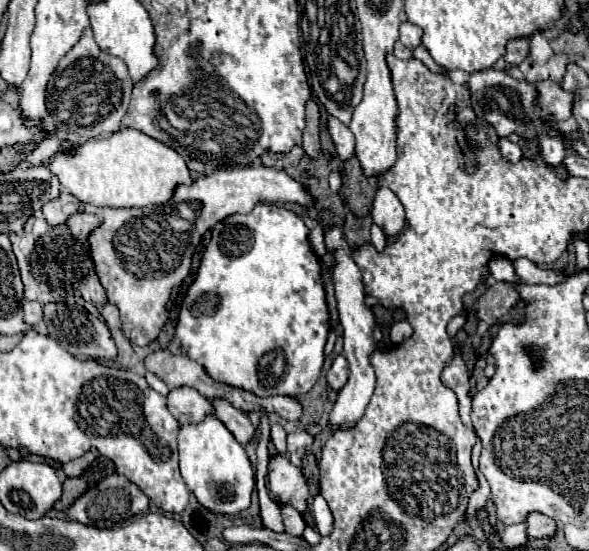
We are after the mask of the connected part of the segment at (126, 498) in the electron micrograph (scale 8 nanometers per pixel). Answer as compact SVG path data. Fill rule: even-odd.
M115 473L115 475L105 477L97 487L89 489L87 493L83 493L65 513L67 513L67 519L79 521L79 523L83 523L87 527L111 529L115 525L121 525L121 523L133 519L139 513L145 513L147 507L149 507L147 495L137 485L133 485L129 479L125 479L123 475Z

